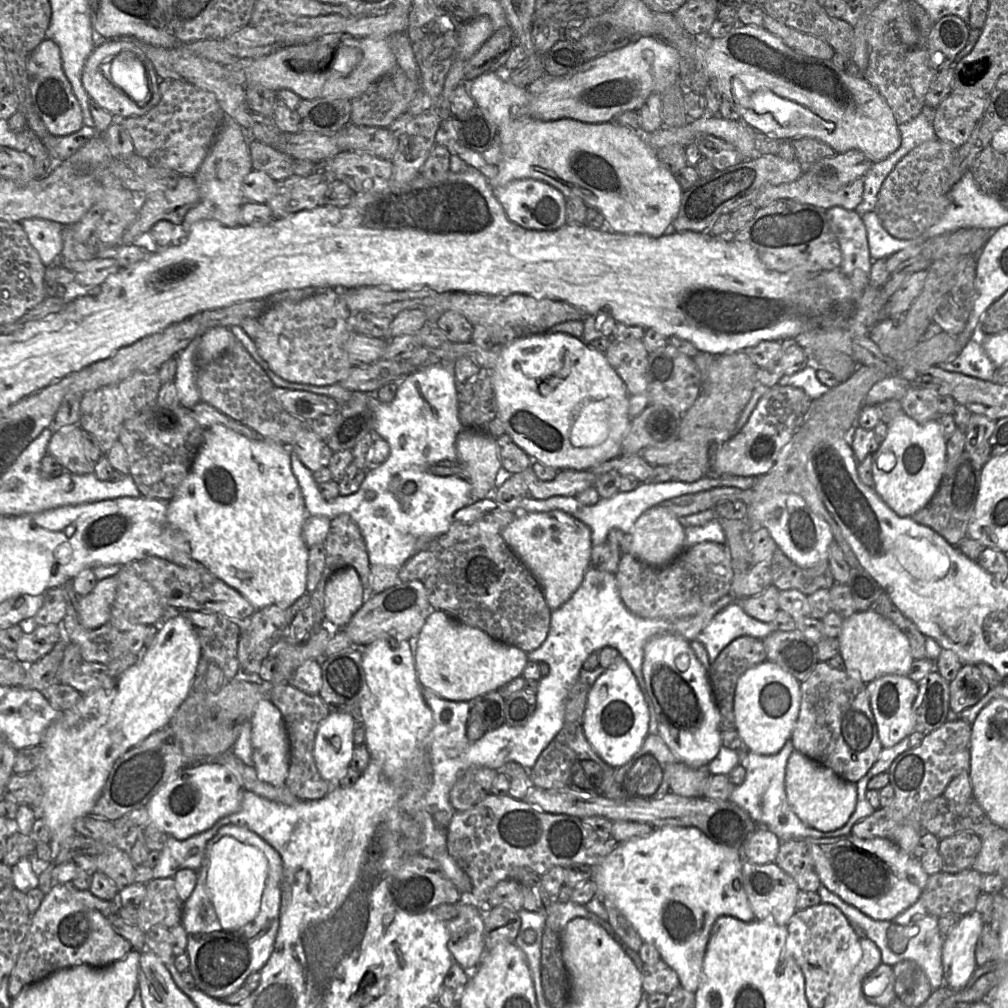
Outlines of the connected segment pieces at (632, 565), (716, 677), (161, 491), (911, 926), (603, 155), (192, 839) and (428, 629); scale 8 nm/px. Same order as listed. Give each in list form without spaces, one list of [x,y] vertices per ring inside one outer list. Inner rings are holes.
[[[702,542],[686,547],[671,563],[662,567],[648,565],[629,552],[622,552],[614,576],[619,596],[631,613],[646,619],[675,619],[692,617],[727,596],[731,590],[734,573],[726,543]]]
[[[741,636],[728,644],[707,670],[712,694],[721,719],[721,730],[735,730],[733,702],[738,679],[750,668],[767,660],[762,640]]]
[[[154,402],[124,424],[119,440],[129,463],[130,474],[142,497],[170,501],[188,475],[203,442],[205,427],[184,406],[162,406]]]
[[[823,885],[819,887],[817,893],[822,903],[833,904],[839,908],[855,929],[860,930],[864,936],[875,942],[881,951],[883,964],[894,966],[902,960],[912,960],[922,968],[933,990],[944,985],[942,966],[944,936],[938,927],[939,918],[927,911],[921,899],[892,920],[875,920],[843,901]]]
[[[486,72],[473,79],[470,82],[469,94],[474,99],[476,106],[478,106],[483,111],[488,112],[498,127],[498,136],[501,140],[502,160],[497,165],[498,172],[496,177],[491,180],[491,185],[494,189],[504,186],[512,180],[533,178],[546,182],[555,187],[567,199],[579,198],[586,204],[586,206],[599,210],[605,218],[606,227],[615,233],[643,234],[653,237],[671,235],[671,233],[674,233],[672,223],[678,215],[683,191],[677,180],[675,179],[675,176],[659,163],[657,158],[657,151],[644,140],[644,134],[640,130],[632,130],[630,128],[619,125],[616,122],[591,124],[570,118],[562,118],[553,121],[542,121],[532,118],[527,115],[527,105],[529,102],[528,89],[521,88],[510,83],[506,80],[505,77],[503,77],[502,75],[498,75],[495,72]]]
[[[219,819],[211,828],[190,836],[185,840],[179,840],[169,835],[164,848],[161,851],[161,858],[153,868],[154,879],[174,877],[181,869],[192,869],[199,871],[201,868],[207,845],[217,834],[221,825]]]
[[[433,610],[415,639],[414,661],[419,683],[450,701],[469,701],[498,690],[506,682],[521,676],[527,663],[523,650],[493,639],[478,628],[468,626],[441,610]]]

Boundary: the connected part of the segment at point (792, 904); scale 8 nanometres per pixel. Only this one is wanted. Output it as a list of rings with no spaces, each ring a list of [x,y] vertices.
[[[744,860],[742,864],[742,876],[755,919],[786,926],[797,911],[796,901],[800,889],[795,880],[775,863],[754,864],[747,860]]]

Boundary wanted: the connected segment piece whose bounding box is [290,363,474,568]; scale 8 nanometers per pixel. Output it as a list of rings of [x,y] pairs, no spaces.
[[[438,363],[433,364],[425,368],[417,369],[412,372],[410,375],[404,377],[398,383],[398,389],[396,392],[396,396],[391,403],[382,403],[378,400],[376,394],[369,395],[369,406],[374,410],[375,413],[375,425],[374,432],[375,435],[378,435],[384,438],[390,445],[390,453],[385,462],[380,464],[379,466],[373,466],[369,470],[366,471],[366,476],[362,481],[359,489],[350,495],[343,496],[338,495],[333,499],[325,499],[318,490],[318,483],[313,479],[313,475],[311,472],[298,458],[298,455],[290,450],[291,457],[291,469],[296,477],[298,484],[301,488],[301,492],[305,501],[306,510],[309,516],[325,516],[330,520],[340,514],[348,514],[353,521],[358,526],[360,533],[364,539],[367,553],[369,556],[370,565],[382,565],[391,568],[401,568],[403,564],[414,554],[419,551],[429,549],[426,548],[430,541],[435,539],[437,536],[442,535],[449,531],[451,524],[454,522],[454,514],[464,506],[470,504],[472,501],[471,498],[471,485],[469,481],[462,476],[462,466],[461,466],[461,475],[440,475],[432,472],[432,467],[436,464],[446,462],[446,461],[455,461],[458,462],[458,452],[456,450],[456,439],[458,434],[462,430],[462,424],[458,417],[458,385],[455,380],[454,372],[453,372],[453,363]]]

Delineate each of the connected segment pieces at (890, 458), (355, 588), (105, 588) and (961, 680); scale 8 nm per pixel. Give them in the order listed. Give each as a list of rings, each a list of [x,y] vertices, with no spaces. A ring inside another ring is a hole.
[[[902,411],[888,424],[885,439],[872,453],[873,488],[896,514],[911,517],[932,499],[946,464],[946,441],[937,419],[919,423]]]
[[[343,568],[333,573],[325,586],[327,623],[343,629],[367,598],[360,577],[353,568]]]
[[[117,575],[97,583],[93,591],[78,598],[80,622],[87,629],[99,628],[110,621],[118,586]]]
[[[963,665],[949,688],[950,711],[955,714],[976,705],[991,689],[976,665]]]

